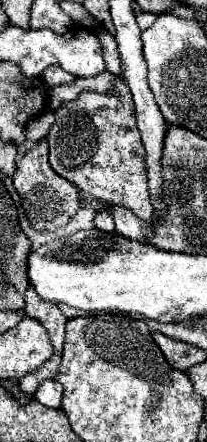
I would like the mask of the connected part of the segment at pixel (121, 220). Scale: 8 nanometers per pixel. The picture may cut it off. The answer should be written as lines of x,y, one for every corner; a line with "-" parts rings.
105,205
107,211
111,211
113,219
115,219
115,229
117,233
129,237
129,239
137,239
137,241
147,241
145,239
145,229
147,223
137,219
133,213
129,213
129,209
125,207
117,207
117,205

